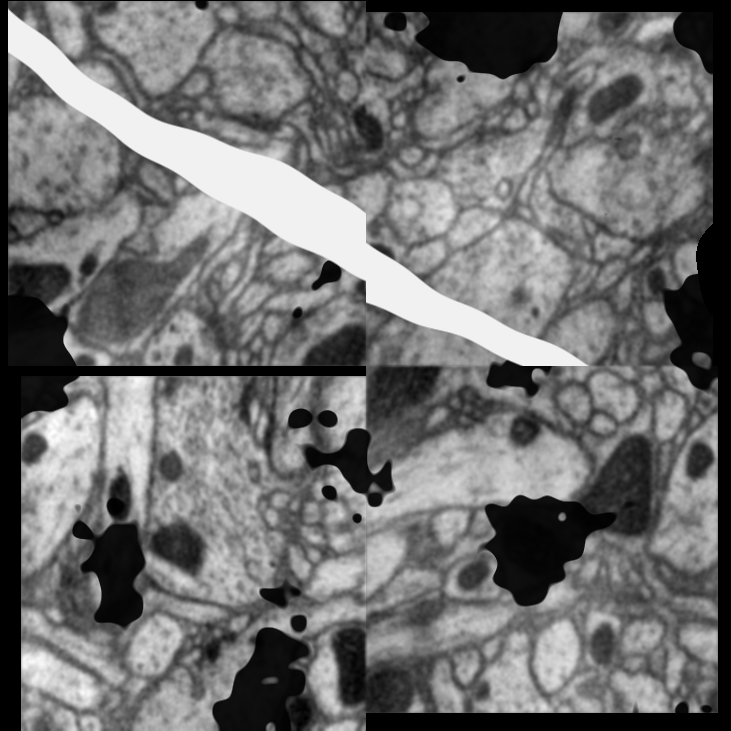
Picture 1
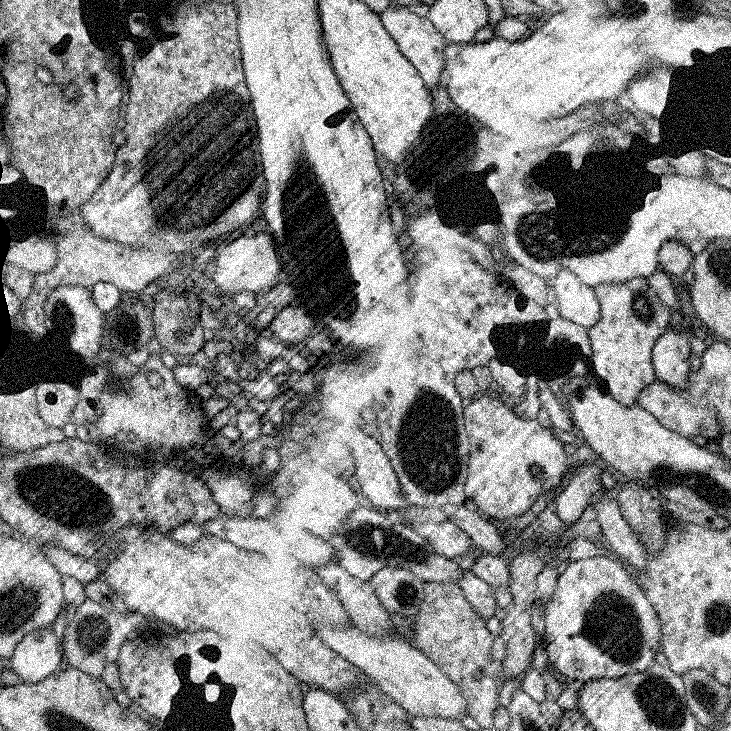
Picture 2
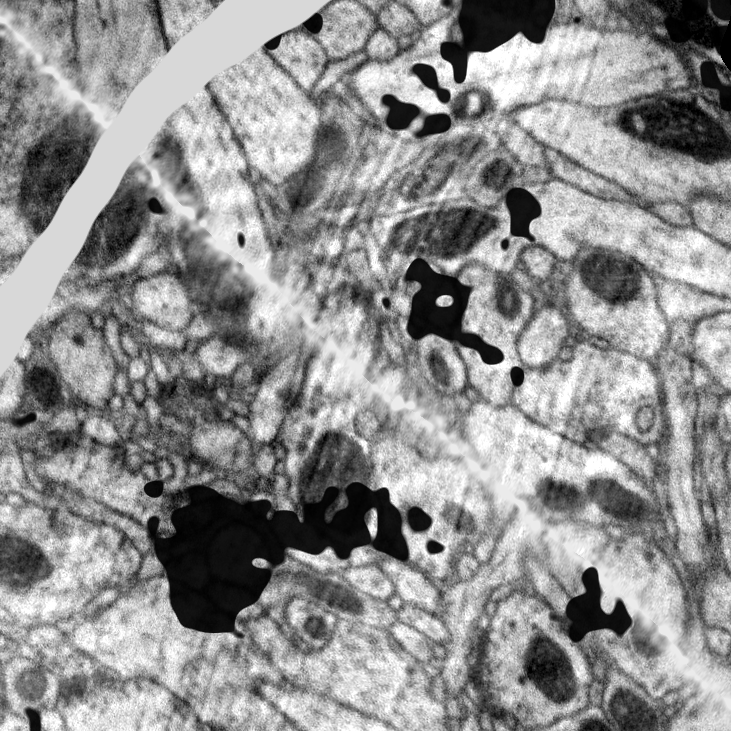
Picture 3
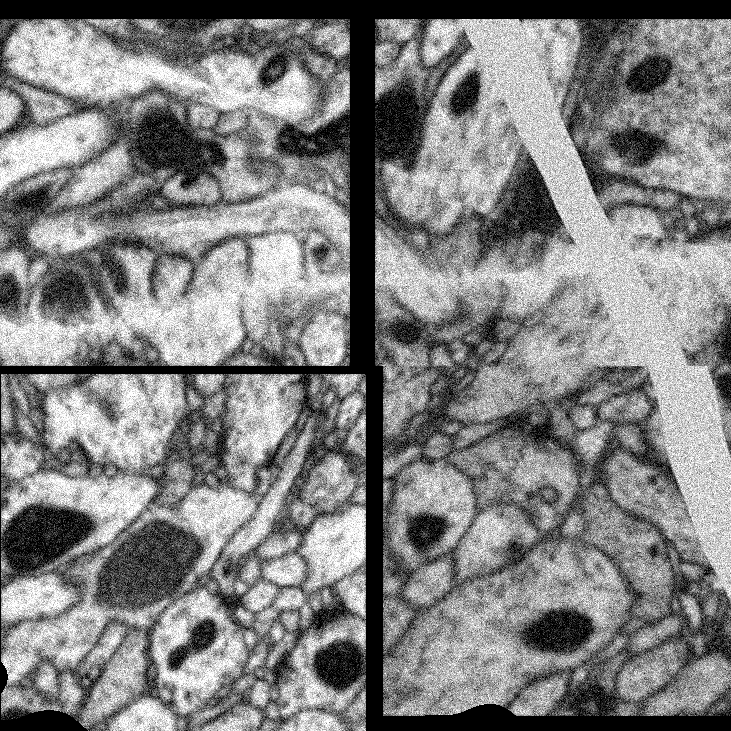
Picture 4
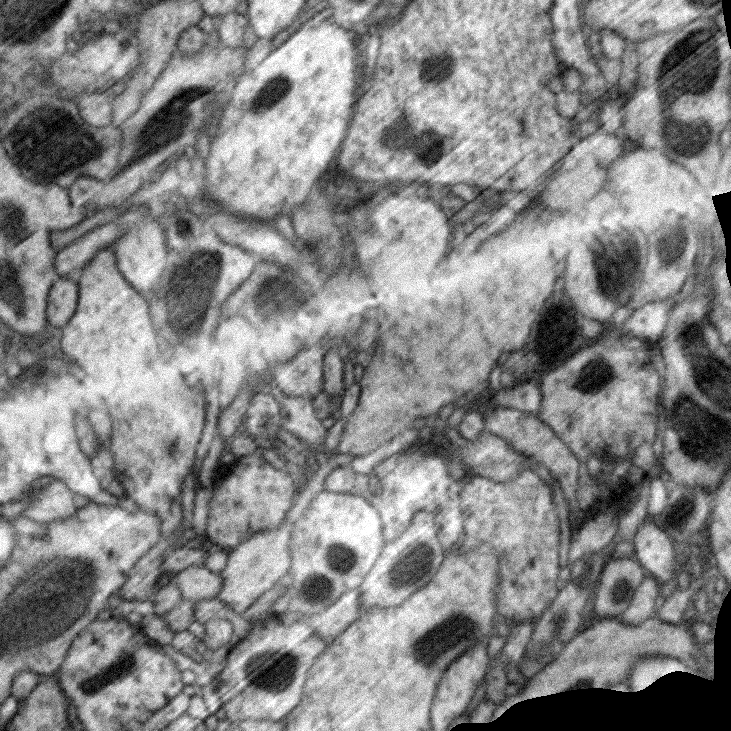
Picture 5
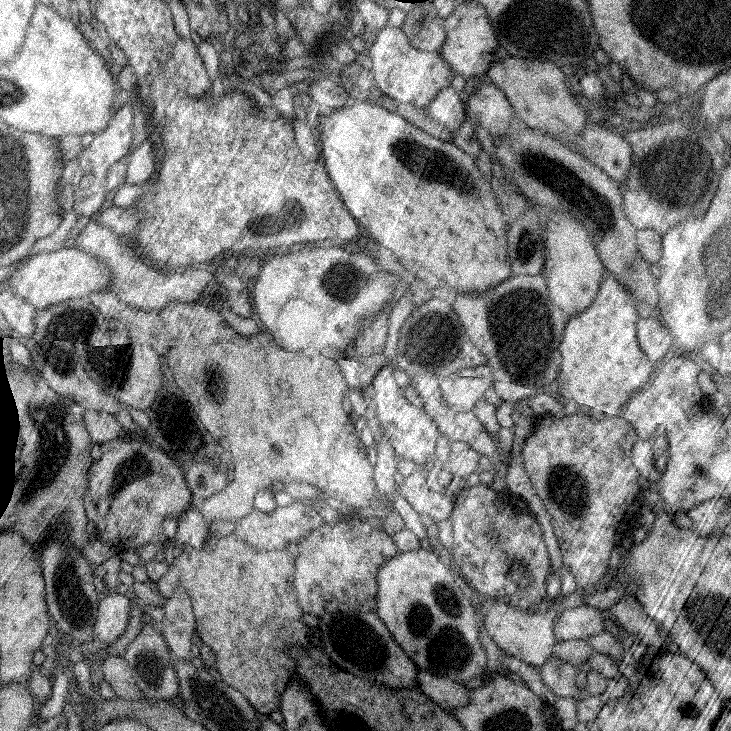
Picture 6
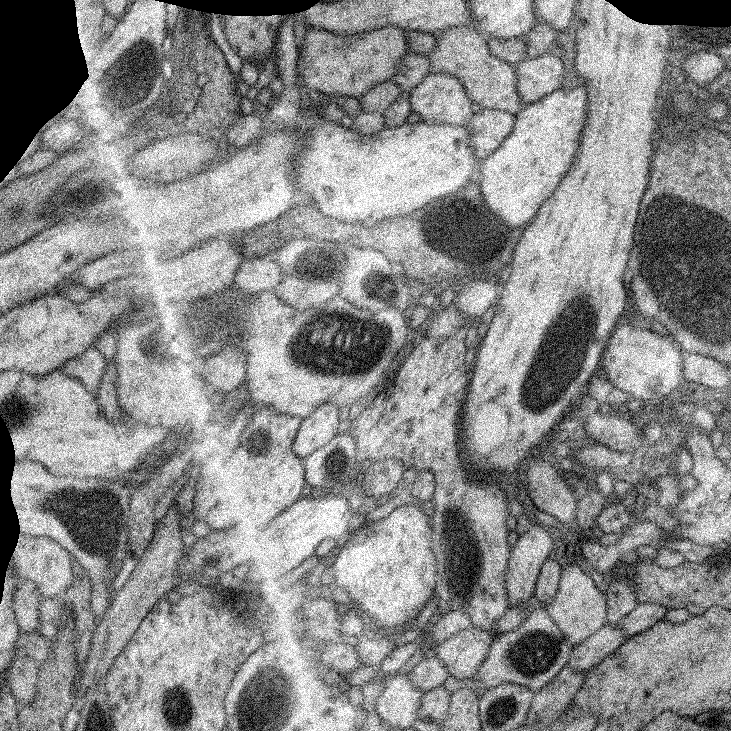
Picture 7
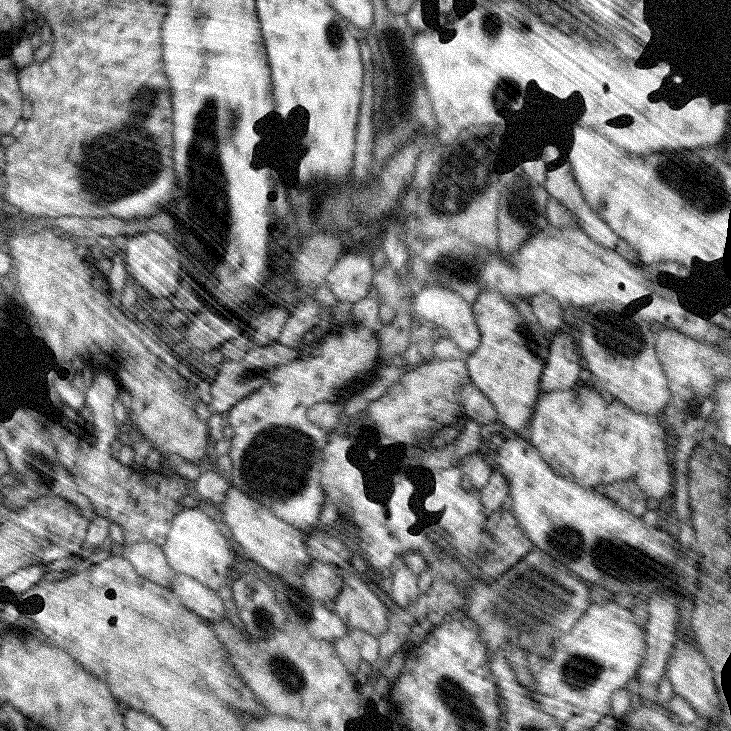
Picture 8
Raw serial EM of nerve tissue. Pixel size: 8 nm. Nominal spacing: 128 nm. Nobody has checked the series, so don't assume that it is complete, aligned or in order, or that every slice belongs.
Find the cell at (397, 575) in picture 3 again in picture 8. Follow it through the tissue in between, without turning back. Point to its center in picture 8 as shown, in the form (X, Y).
(358, 607)

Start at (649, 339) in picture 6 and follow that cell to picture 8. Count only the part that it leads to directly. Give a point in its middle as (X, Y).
(549, 312)

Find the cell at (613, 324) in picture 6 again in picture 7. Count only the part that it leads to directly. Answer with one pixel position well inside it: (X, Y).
(268, 481)

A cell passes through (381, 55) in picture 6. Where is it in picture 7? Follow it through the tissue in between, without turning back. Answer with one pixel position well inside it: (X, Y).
(490, 127)

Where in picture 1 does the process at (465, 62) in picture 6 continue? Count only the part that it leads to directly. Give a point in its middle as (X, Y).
(609, 394)

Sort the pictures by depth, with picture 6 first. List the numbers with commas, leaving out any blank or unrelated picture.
6, 5, 4, 1, 8, 3, 2, 7

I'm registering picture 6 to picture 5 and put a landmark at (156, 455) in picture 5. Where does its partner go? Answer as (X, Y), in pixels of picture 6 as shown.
(583, 488)

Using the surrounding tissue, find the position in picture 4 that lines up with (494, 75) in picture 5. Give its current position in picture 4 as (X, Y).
(696, 94)

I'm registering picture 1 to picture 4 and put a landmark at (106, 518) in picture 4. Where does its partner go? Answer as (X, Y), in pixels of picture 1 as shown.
(65, 276)

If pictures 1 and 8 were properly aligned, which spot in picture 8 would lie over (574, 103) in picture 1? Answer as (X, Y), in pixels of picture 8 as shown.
(74, 459)

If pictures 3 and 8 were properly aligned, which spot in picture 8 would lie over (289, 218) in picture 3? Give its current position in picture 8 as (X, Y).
(304, 230)

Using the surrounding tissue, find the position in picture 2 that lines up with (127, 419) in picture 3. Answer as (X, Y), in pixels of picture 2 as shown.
(210, 374)

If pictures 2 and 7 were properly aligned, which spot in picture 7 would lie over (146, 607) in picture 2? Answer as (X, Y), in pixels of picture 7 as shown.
(713, 699)

